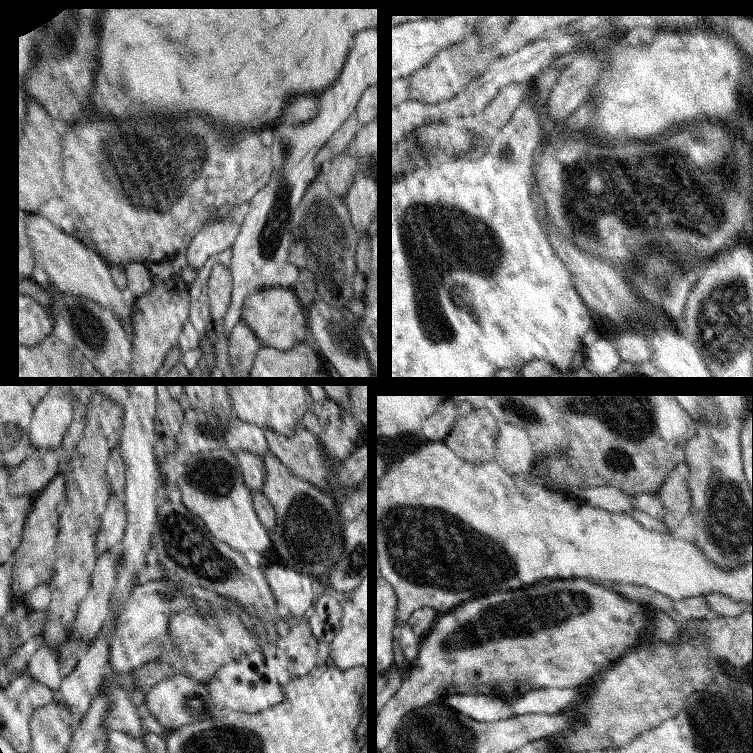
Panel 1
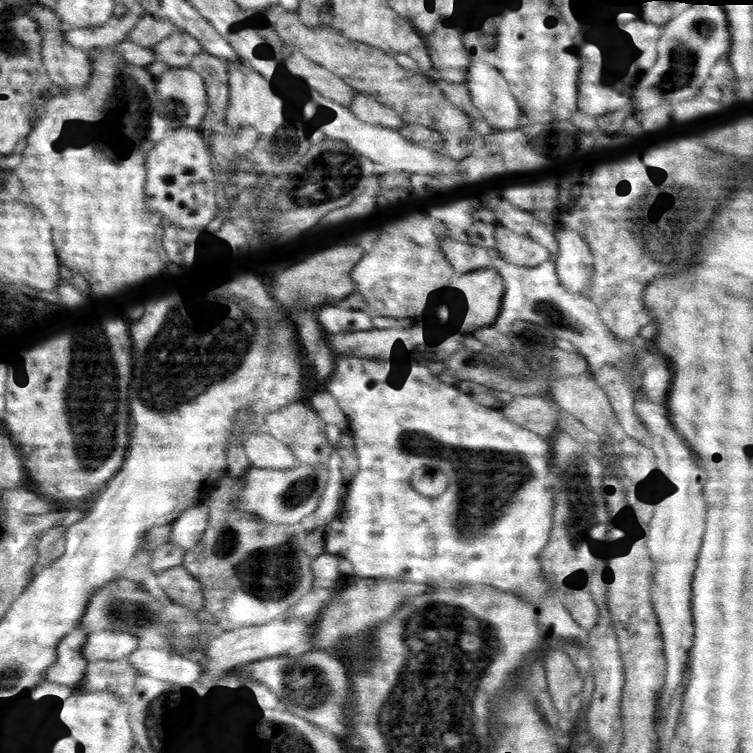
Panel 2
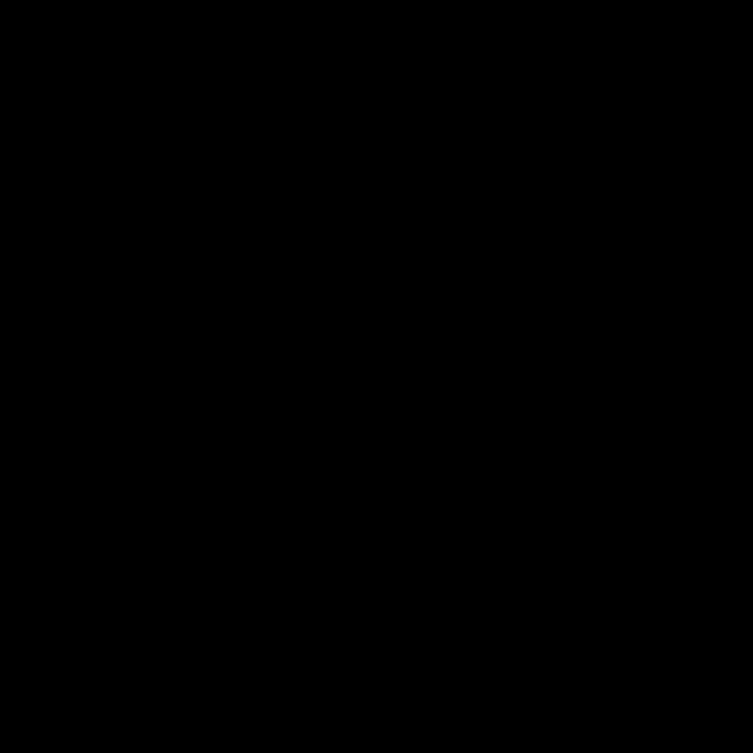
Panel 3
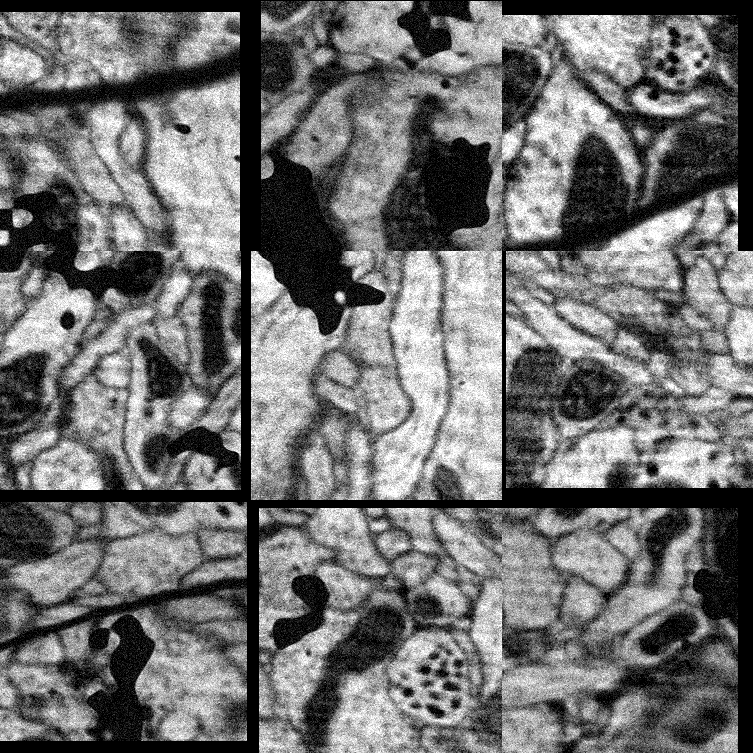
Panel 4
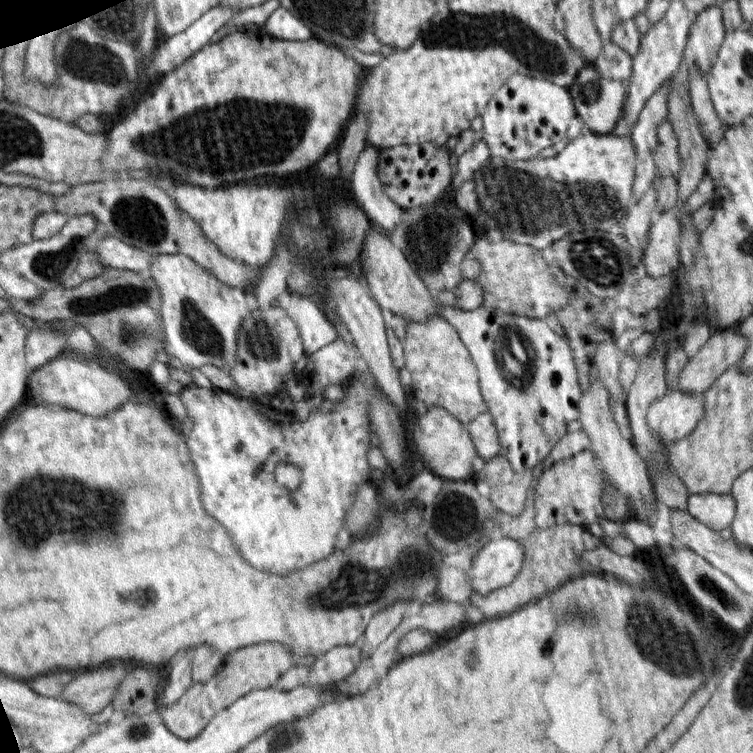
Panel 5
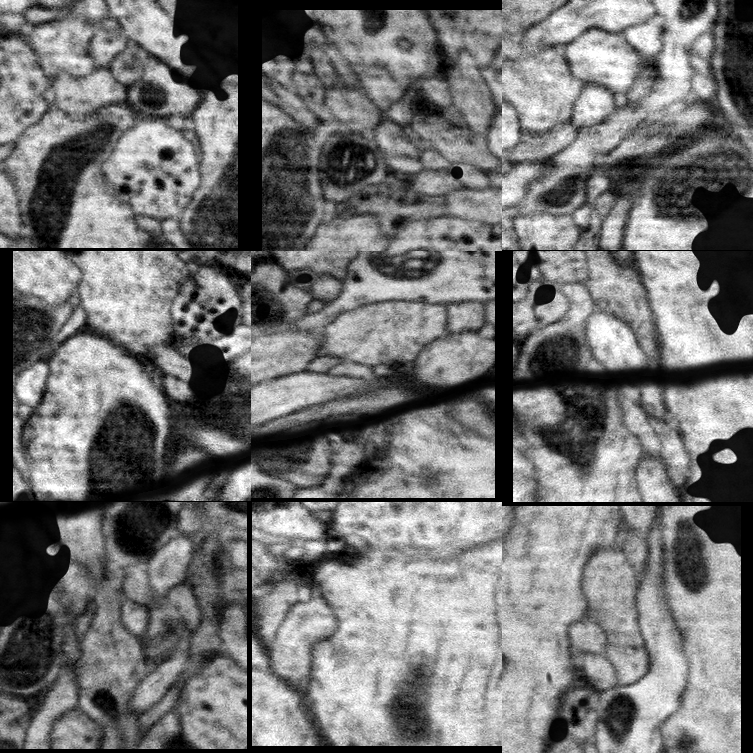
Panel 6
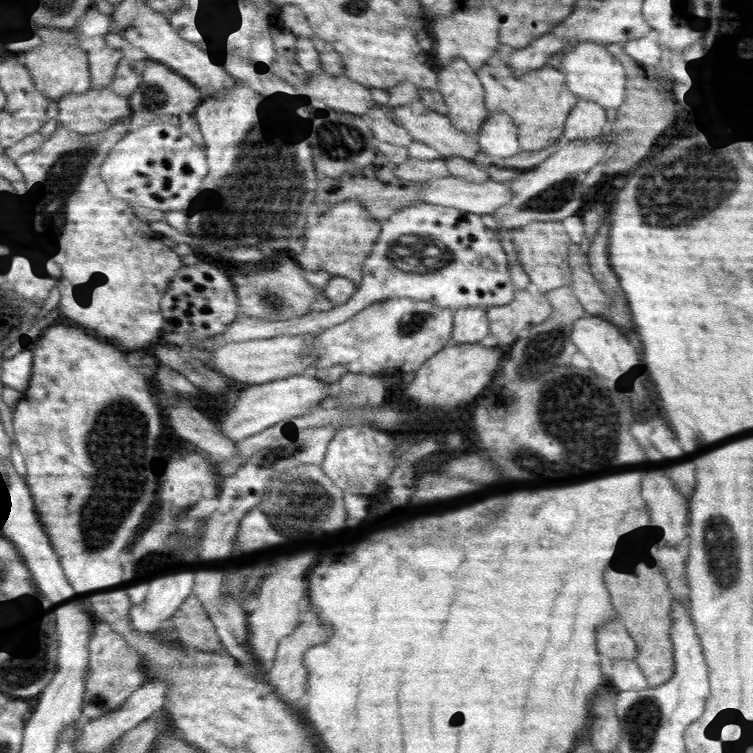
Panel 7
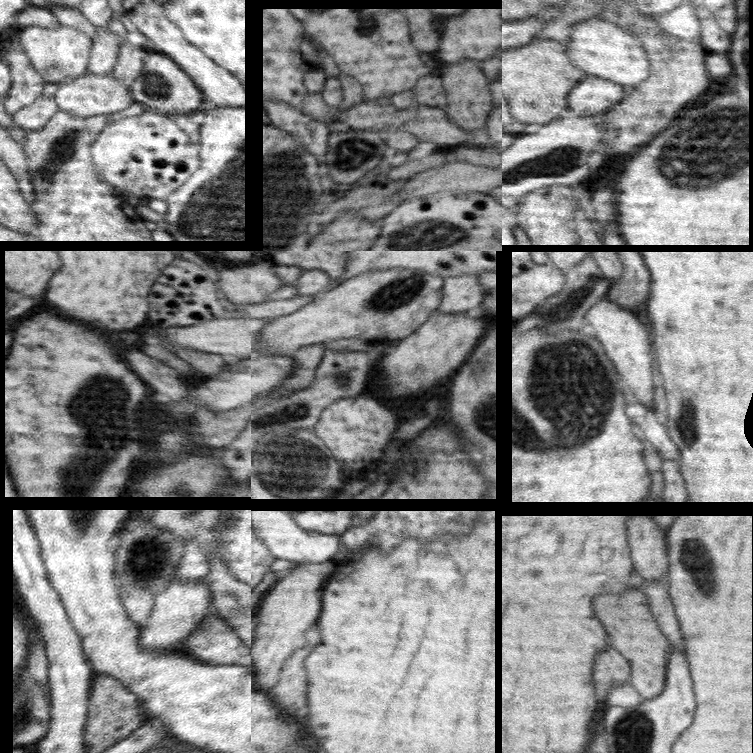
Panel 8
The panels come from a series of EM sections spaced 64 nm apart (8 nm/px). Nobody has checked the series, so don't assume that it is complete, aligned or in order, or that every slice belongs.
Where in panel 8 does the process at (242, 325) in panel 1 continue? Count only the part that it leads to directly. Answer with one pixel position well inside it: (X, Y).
(461, 295)

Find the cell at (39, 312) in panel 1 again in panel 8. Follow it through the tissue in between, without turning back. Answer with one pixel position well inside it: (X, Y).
(594, 96)

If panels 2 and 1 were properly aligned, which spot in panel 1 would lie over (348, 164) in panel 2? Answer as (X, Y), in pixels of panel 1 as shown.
(167, 523)

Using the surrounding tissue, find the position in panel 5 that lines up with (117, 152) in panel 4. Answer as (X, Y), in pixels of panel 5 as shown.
(412, 631)

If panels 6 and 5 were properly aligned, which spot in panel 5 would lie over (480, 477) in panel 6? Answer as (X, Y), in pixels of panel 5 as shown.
(306, 521)

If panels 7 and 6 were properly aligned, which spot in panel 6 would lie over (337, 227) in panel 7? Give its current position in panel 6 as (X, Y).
(341, 247)

